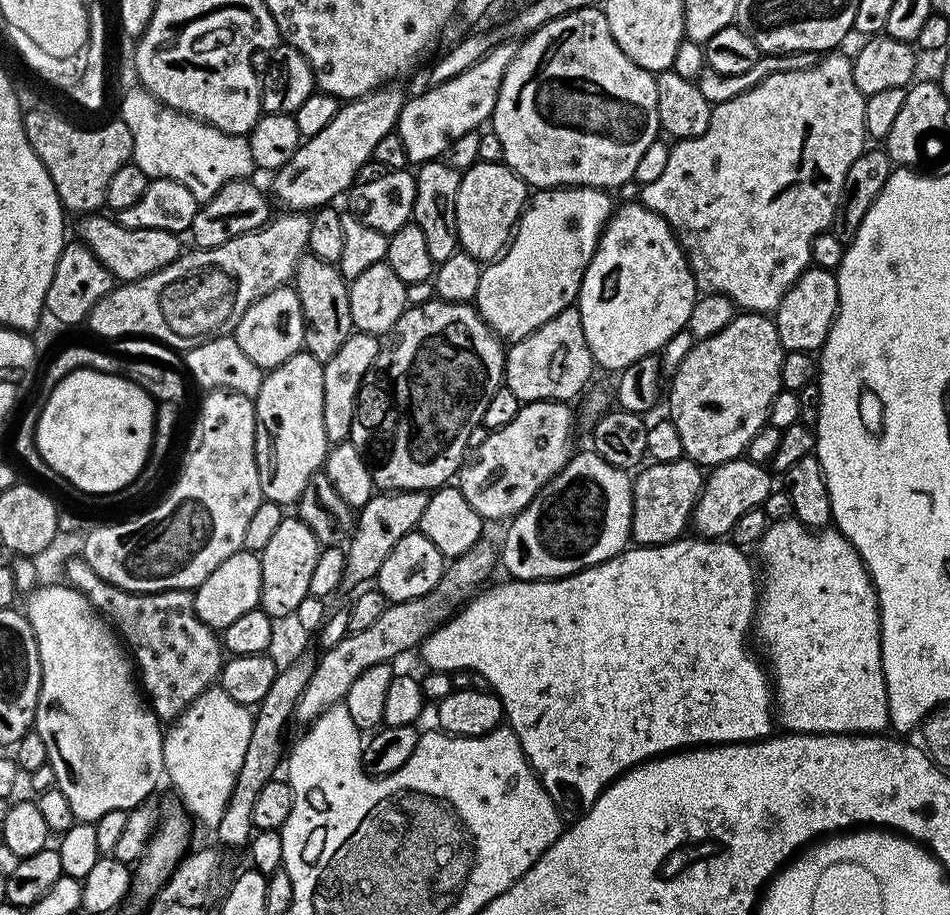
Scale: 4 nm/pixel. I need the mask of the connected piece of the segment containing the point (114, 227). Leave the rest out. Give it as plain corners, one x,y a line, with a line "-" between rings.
88,214
81,220
84,221
80,224
79,239
96,255
98,262
102,262
102,266
110,270
117,281
146,278
146,274
154,274
170,266
170,262
174,262
182,254
181,237
175,232
124,228
115,219
107,220
104,214

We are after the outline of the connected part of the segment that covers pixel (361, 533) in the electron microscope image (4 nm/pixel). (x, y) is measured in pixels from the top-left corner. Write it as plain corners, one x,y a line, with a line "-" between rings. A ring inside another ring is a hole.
380,490
373,494
370,502
366,502
366,506
359,509
358,515
354,520
352,535
346,544
345,585
360,584
356,586
364,586
369,582
375,581
378,570
382,570
382,562
386,562
387,556
390,555
390,550
394,550
394,546
398,546
398,542
402,538
406,538
406,534
419,529
420,519
426,510
428,497
428,492
385,492

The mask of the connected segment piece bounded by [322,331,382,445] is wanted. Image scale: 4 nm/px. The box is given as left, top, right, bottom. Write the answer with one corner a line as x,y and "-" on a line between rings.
353,331
350,338
339,348
334,358
323,361
322,378
322,426
326,426
326,438
329,445
345,443
351,437
352,423
356,413
356,395
360,386
368,379
372,363
382,347
381,337
371,336
368,332

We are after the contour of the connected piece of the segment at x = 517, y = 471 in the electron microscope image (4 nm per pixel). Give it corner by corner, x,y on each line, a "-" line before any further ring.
534,400
525,403
518,410
514,422
489,431
486,442
482,442
482,446
471,453
470,459
458,473
458,487
466,502
470,502
470,506
474,506
474,510
478,510
485,521
504,522
517,516
559,474
562,466
566,466
569,456
574,452
572,412
568,408
571,407
559,400

